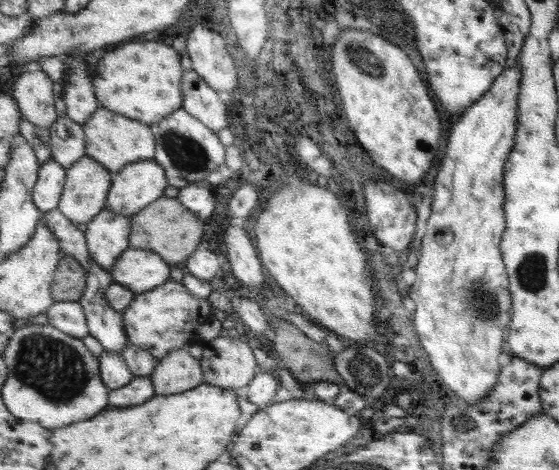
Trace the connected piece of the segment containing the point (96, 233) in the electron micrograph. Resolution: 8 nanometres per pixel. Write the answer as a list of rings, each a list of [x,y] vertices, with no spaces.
[[[105,208],[101,216],[87,224],[87,240],[89,252],[97,266],[101,266],[107,274],[113,274],[115,264],[121,256],[131,248],[133,220],[127,216],[117,216]]]

